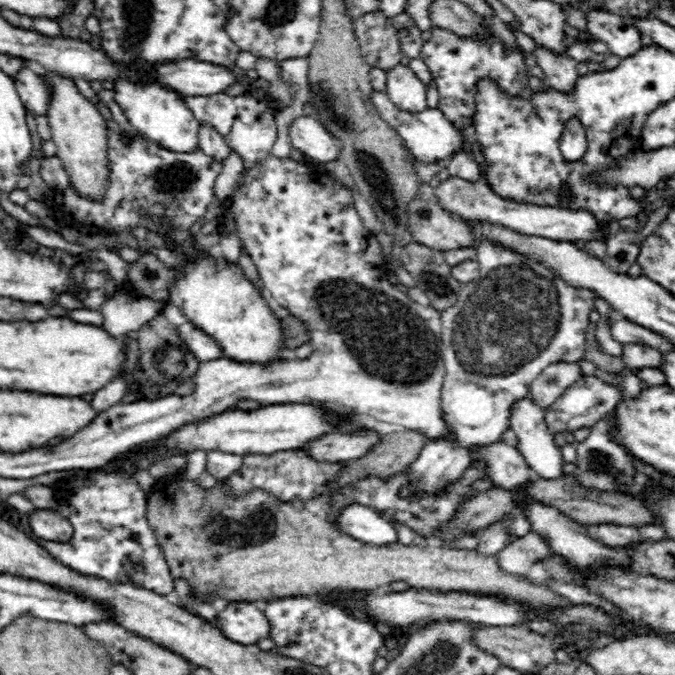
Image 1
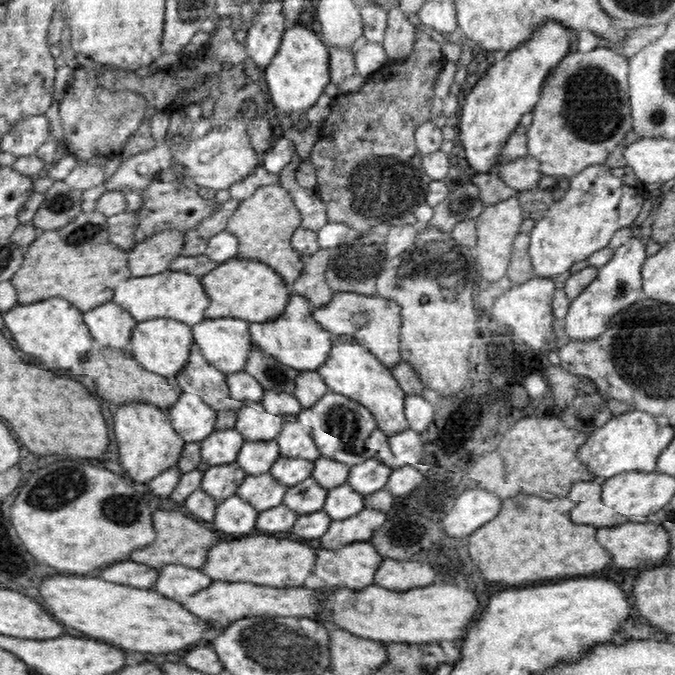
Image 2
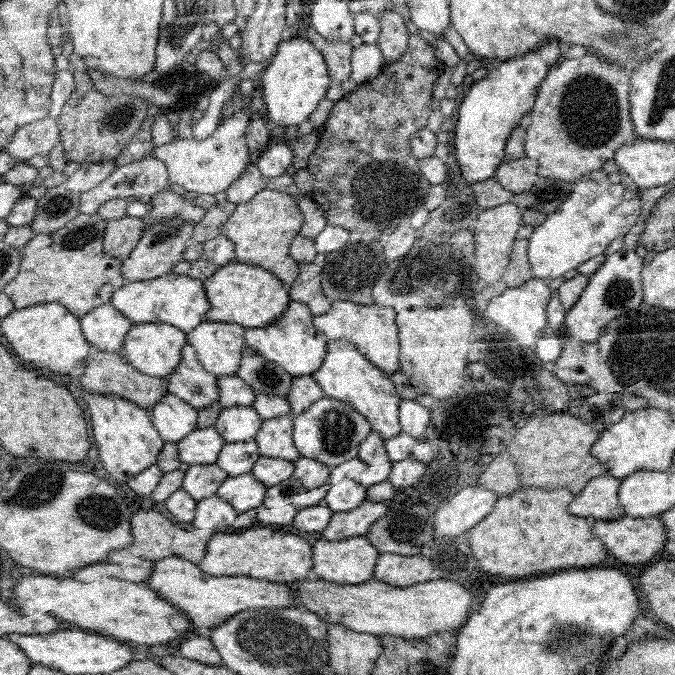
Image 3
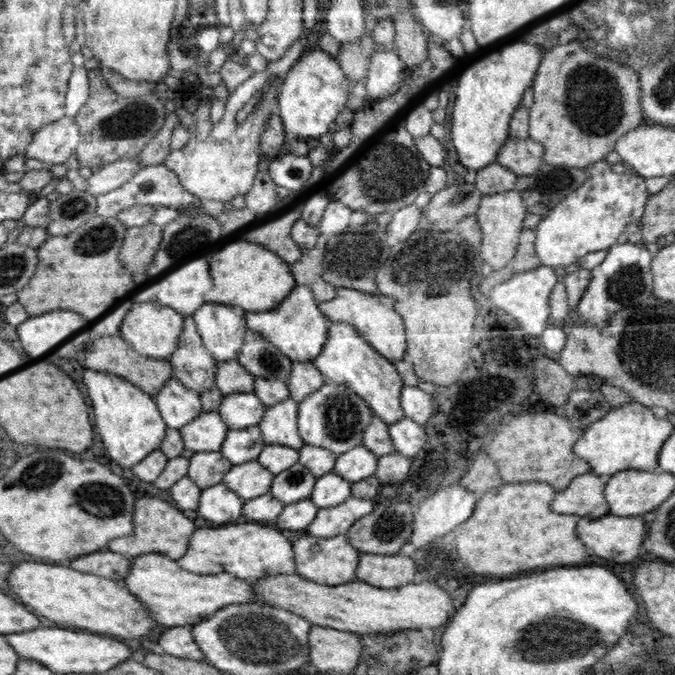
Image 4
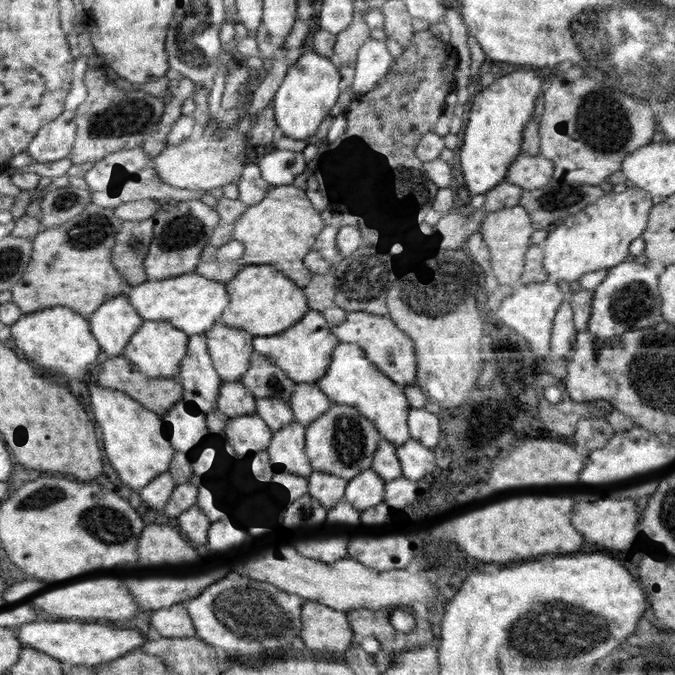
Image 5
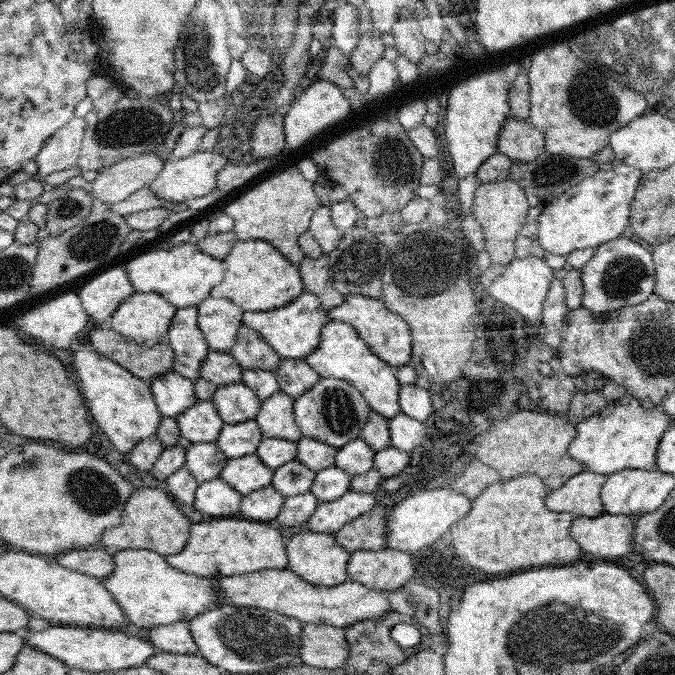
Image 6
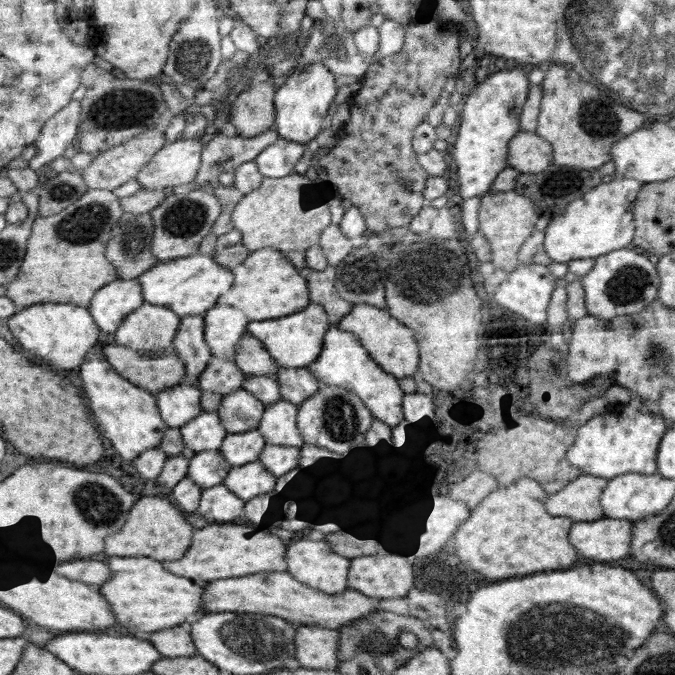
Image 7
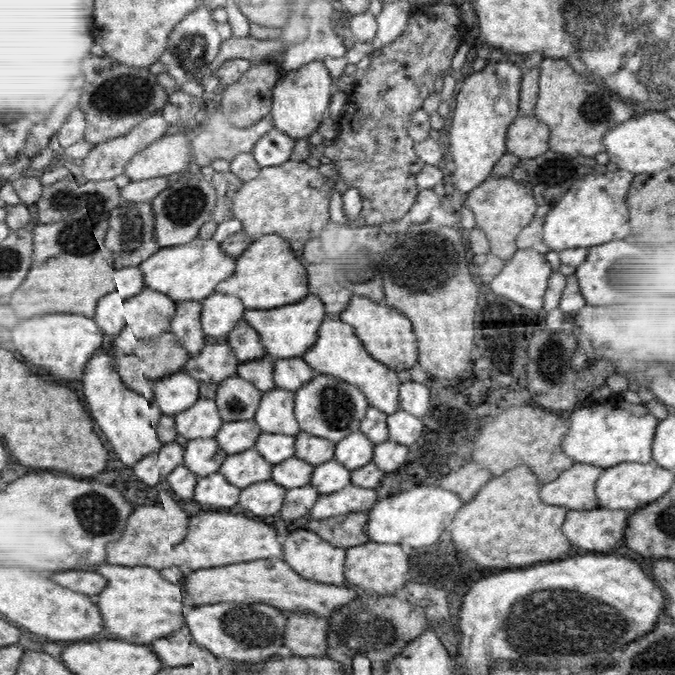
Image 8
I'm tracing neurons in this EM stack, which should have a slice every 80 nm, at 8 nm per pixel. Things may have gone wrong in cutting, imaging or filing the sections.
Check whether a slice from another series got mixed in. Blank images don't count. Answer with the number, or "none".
1

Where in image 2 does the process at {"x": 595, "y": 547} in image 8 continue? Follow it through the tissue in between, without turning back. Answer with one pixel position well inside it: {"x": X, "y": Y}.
{"x": 637, "y": 544}

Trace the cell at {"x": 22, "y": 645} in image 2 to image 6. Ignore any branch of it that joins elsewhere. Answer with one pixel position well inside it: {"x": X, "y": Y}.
{"x": 94, "y": 650}

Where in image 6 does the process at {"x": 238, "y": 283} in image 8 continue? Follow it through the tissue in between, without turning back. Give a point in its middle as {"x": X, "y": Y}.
{"x": 260, "y": 278}

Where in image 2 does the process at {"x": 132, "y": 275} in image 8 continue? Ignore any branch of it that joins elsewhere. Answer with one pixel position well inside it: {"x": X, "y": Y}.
{"x": 111, "y": 325}

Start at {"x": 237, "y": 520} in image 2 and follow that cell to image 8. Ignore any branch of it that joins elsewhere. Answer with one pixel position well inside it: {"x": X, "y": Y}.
{"x": 214, "y": 491}

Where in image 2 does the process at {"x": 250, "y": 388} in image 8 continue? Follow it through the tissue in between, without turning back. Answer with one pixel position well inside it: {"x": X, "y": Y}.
{"x": 255, "y": 423}

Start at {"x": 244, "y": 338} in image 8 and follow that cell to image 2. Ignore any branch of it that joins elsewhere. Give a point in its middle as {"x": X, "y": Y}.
{"x": 276, "y": 377}

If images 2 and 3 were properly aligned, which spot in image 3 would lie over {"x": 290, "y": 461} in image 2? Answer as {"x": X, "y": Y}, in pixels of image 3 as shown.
{"x": 272, "y": 463}

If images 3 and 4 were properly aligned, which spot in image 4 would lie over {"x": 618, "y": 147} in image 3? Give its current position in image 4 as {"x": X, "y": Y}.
{"x": 623, "y": 136}

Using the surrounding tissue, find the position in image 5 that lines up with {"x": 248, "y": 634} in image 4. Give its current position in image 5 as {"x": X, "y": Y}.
{"x": 245, "y": 610}

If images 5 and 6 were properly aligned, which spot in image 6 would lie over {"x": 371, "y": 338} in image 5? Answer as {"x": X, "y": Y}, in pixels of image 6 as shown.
{"x": 365, "y": 319}

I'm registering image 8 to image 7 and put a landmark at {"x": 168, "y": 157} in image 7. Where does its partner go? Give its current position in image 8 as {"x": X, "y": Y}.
{"x": 165, "y": 147}

